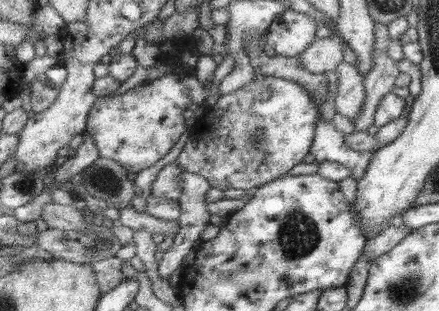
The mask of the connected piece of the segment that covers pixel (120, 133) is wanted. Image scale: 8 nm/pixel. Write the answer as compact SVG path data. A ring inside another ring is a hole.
M190 36L172 39L174 52L163 55L163 61L170 68L164 76L145 79L142 83L114 96L99 96L87 110L85 132L92 137L98 157L109 158L123 166L127 172L137 173L152 166L172 148L184 130L182 112L190 104L188 87L180 79L191 73L180 61L180 54L188 45L195 45L196 39Z

